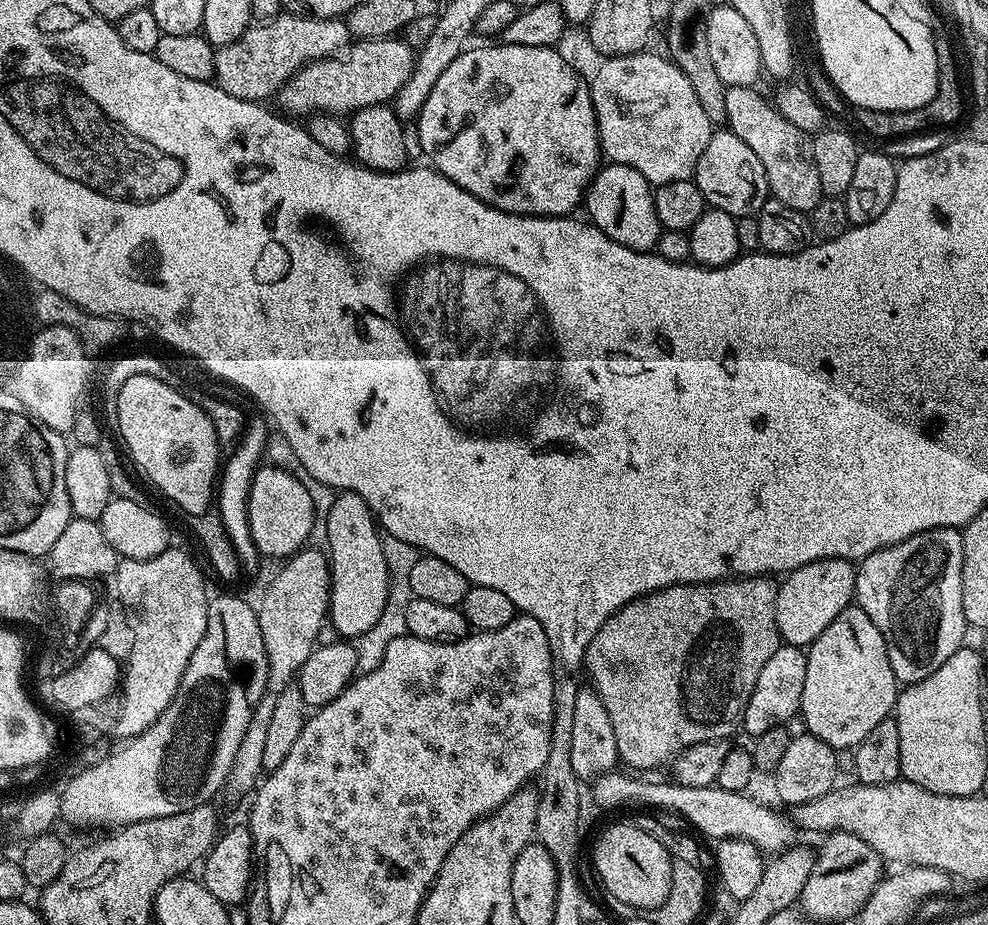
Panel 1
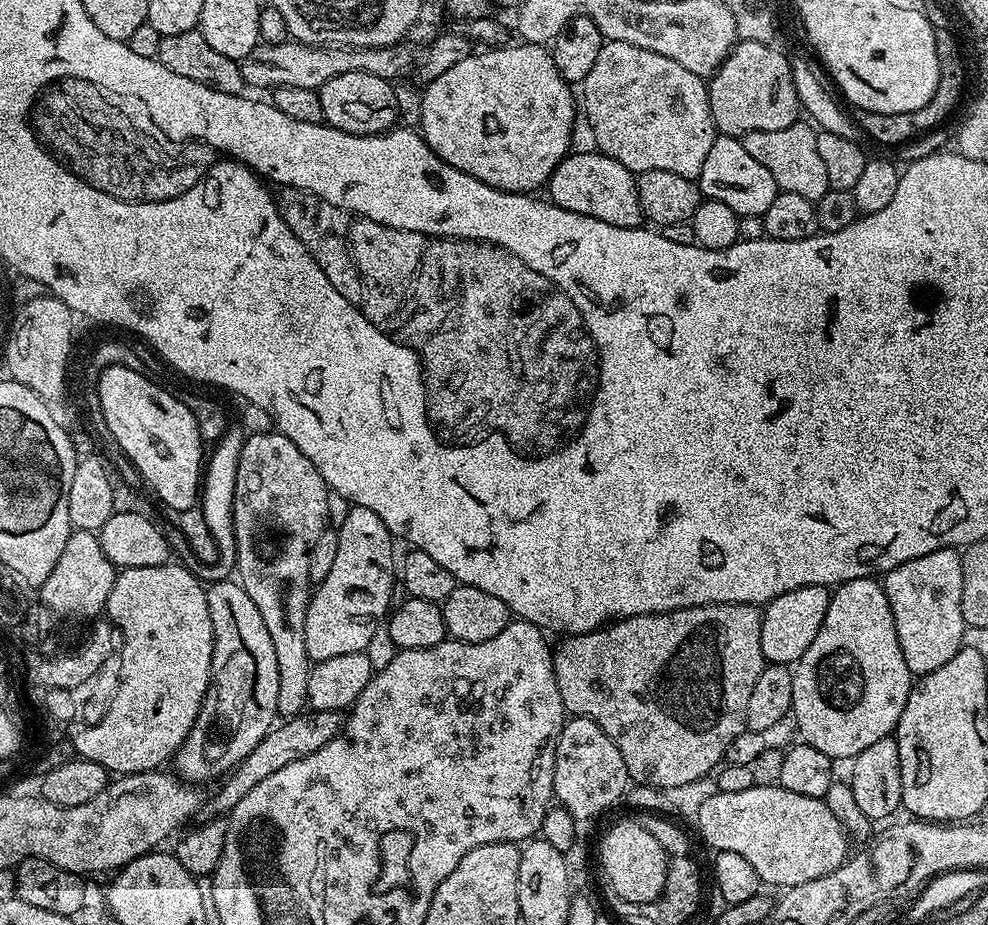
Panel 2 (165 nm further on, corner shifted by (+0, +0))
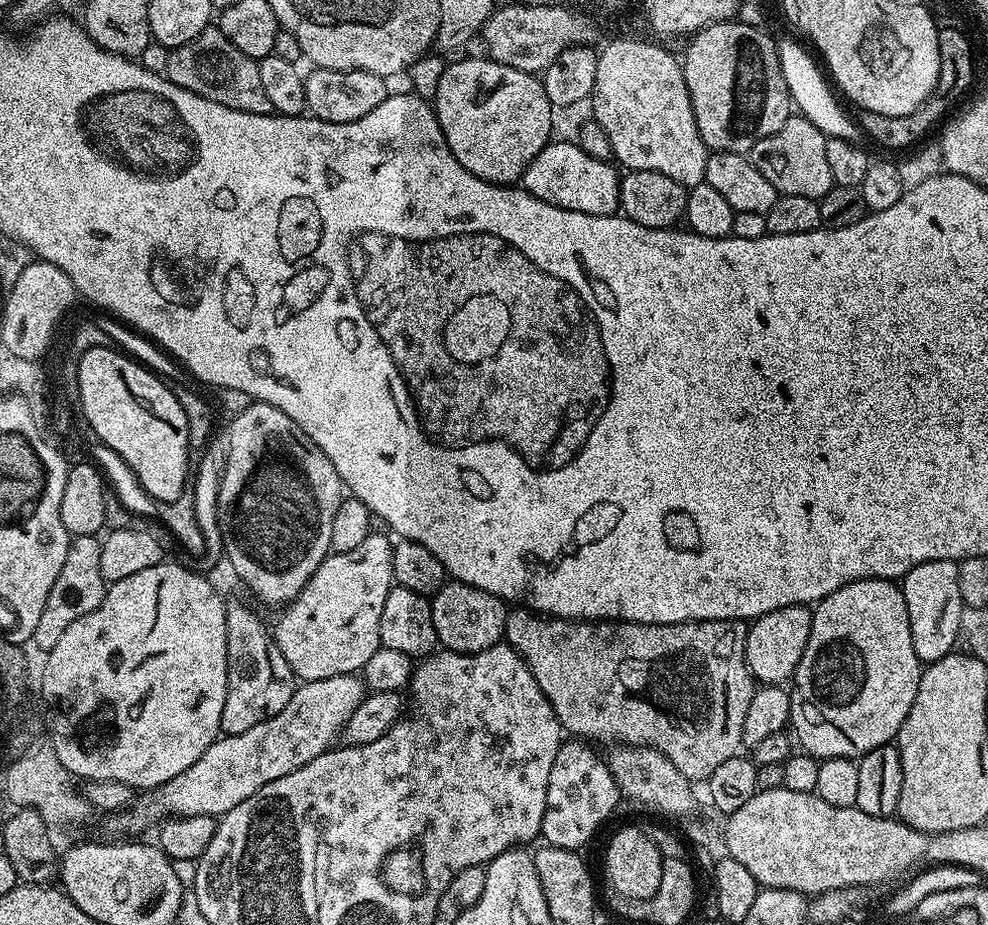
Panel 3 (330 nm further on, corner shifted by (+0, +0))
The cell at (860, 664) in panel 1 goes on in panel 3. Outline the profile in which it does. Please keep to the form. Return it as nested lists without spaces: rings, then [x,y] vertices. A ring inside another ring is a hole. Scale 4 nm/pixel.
[[[855,580],[834,590],[834,594],[812,608],[810,638],[790,684],[790,728],[795,743],[799,747],[801,744],[807,755],[815,756],[819,761],[830,758],[856,760],[870,750],[878,750],[878,746],[893,743],[902,722],[906,722],[906,714],[910,714],[910,706],[914,706],[921,671],[922,662],[918,654],[914,654],[904,589],[899,583]]]

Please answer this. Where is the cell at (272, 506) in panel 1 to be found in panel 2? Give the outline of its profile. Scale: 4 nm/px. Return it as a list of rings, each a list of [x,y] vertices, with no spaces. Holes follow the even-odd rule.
[[[253,432],[238,458],[233,496],[236,539],[235,575],[258,606],[278,658],[278,706],[281,717],[299,716],[309,707],[307,687],[314,661],[306,650],[306,610],[310,599],[310,550],[328,524],[328,483],[314,462],[280,432]]]

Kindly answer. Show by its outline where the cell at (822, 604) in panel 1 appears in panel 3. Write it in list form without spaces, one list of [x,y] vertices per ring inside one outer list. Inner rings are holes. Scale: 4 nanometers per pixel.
[[[806,604],[782,606],[782,610],[770,610],[770,614],[759,616],[748,624],[746,638],[746,662],[753,680],[761,685],[779,684],[791,681],[796,667],[806,650],[812,625],[812,608]]]

